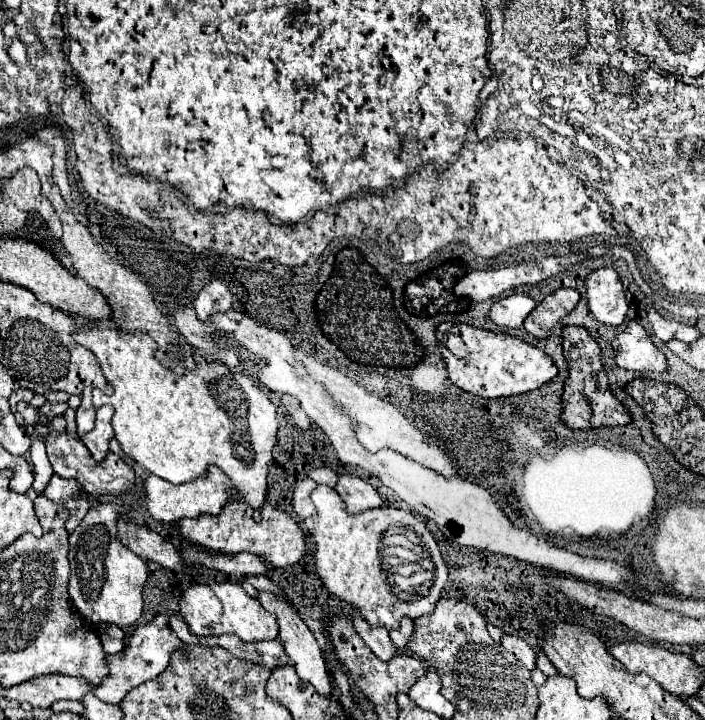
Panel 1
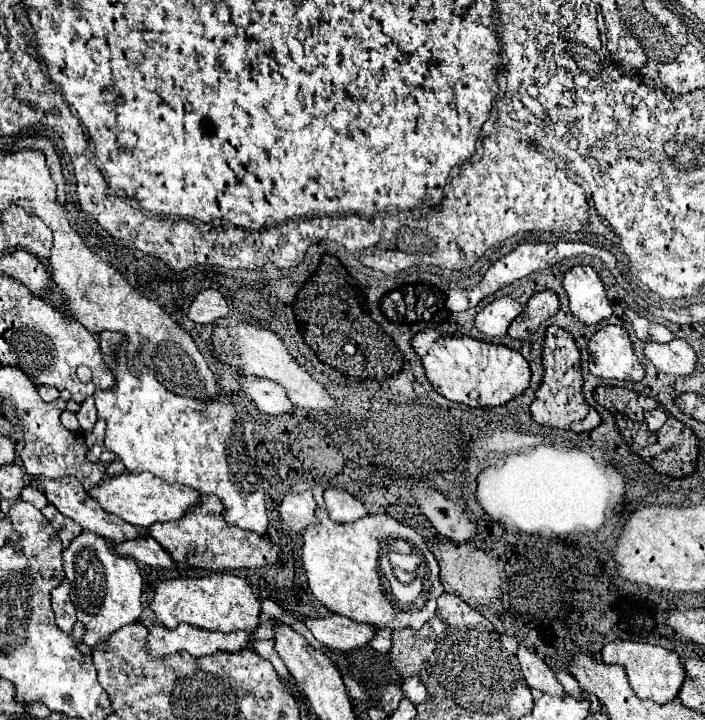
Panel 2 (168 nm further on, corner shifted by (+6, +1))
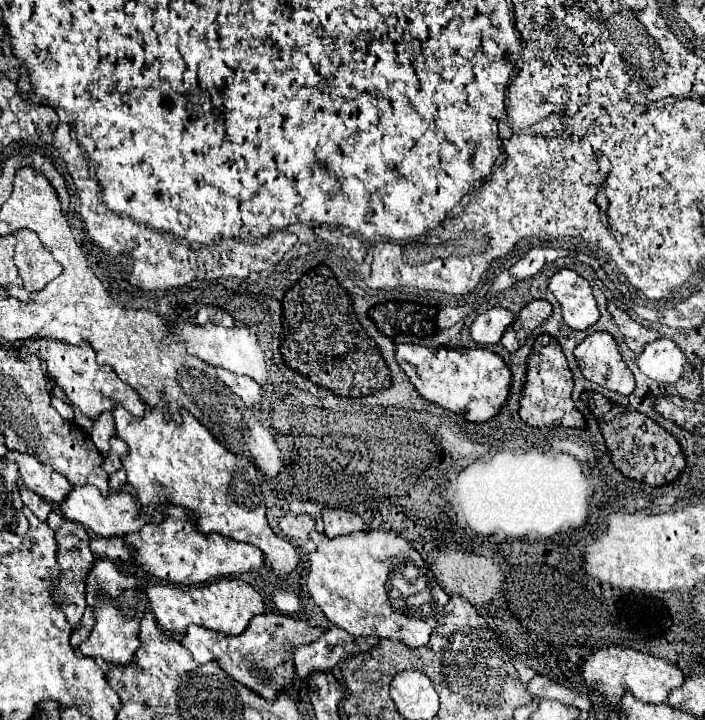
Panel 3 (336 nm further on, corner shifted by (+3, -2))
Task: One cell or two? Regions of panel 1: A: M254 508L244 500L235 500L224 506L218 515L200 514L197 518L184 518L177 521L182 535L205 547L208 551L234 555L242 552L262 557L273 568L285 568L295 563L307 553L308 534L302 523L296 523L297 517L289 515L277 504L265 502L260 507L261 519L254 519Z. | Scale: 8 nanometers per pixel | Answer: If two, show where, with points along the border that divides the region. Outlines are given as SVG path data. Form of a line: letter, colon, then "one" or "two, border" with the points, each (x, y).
A: one

